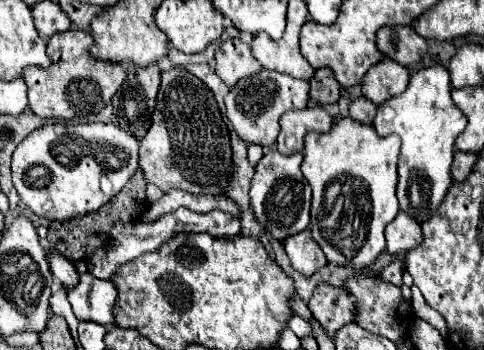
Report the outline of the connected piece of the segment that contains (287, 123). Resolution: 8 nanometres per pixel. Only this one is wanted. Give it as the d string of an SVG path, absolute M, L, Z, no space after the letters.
M317 104L283 114L279 124L281 132L277 136L277 150L283 154L295 154L303 150L303 136L307 132L329 132L333 118Z

